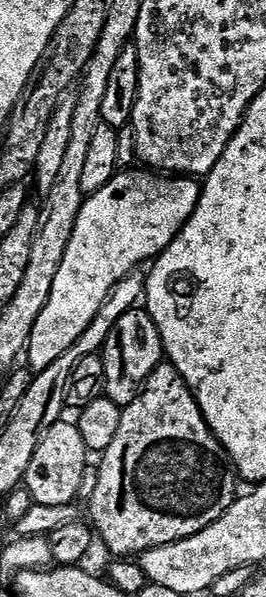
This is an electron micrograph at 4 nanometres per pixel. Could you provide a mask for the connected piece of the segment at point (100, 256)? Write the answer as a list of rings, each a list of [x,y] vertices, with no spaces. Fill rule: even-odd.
[[[145,168],[137,169],[120,171],[106,186],[99,188],[99,192],[88,195],[81,206],[75,220],[75,232],[71,232],[71,244],[67,244],[67,252],[63,252],[63,264],[59,264],[51,296],[47,296],[47,308],[39,312],[39,320],[35,320],[35,328],[31,328],[27,366],[32,371],[51,368],[51,364],[55,364],[55,360],[59,360],[59,356],[63,356],[63,352],[67,352],[67,348],[71,348],[71,344],[75,344],[75,340],[87,332],[87,324],[95,320],[95,312],[103,308],[115,284],[119,284],[119,280],[123,280],[132,270],[141,270],[144,262],[152,263],[160,256],[177,239],[195,212],[202,188],[202,183],[196,177],[166,176]]]

